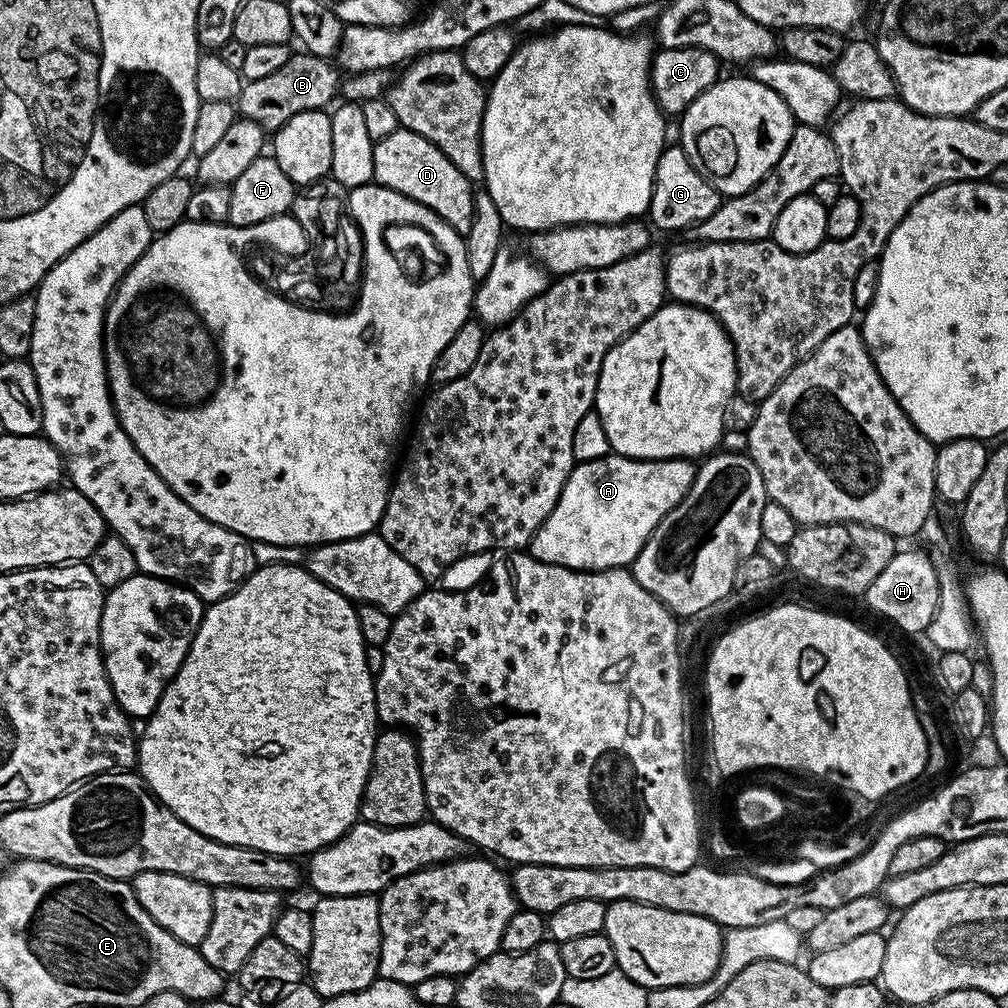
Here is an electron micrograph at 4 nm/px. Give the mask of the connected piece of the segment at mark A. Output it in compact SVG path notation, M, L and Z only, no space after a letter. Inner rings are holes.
M609 454L577 463L546 522L534 534L530 554L536 560L577 570L623 568L642 550L650 534L686 498L697 465L688 458L631 460Z

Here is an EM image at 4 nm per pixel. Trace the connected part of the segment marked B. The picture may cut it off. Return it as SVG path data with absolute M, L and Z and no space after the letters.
M293 54L282 66L282 70L270 74L266 78L247 81L241 87L238 101L238 112L243 119L252 120L264 128L265 133L274 134L294 114L303 112L318 112L327 109L328 103L338 96L342 79L341 73L335 67L331 68L329 61L322 56Z

